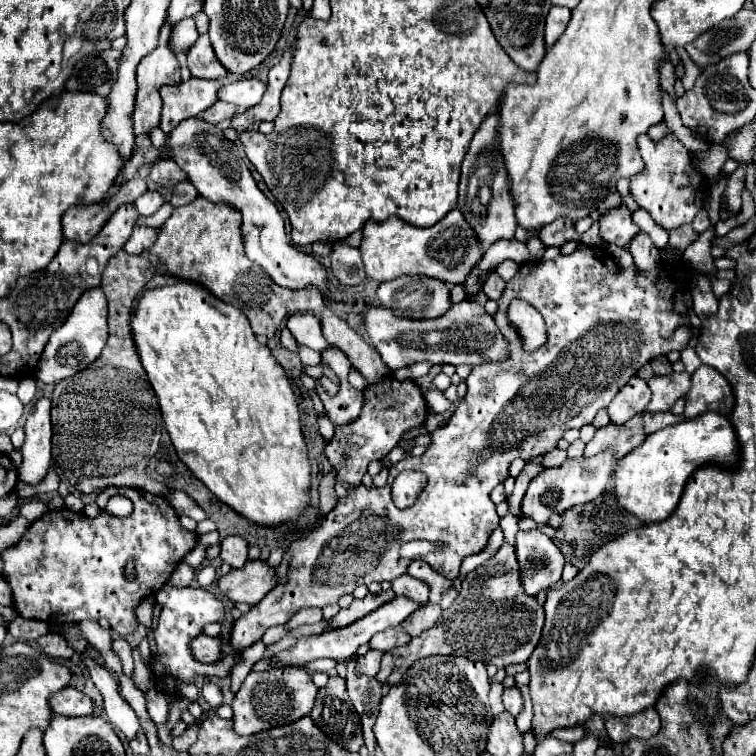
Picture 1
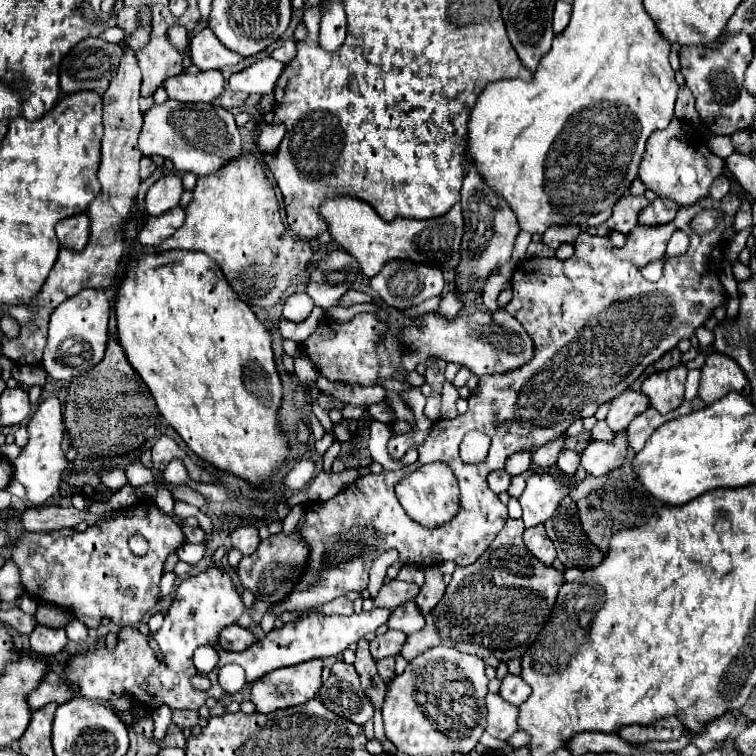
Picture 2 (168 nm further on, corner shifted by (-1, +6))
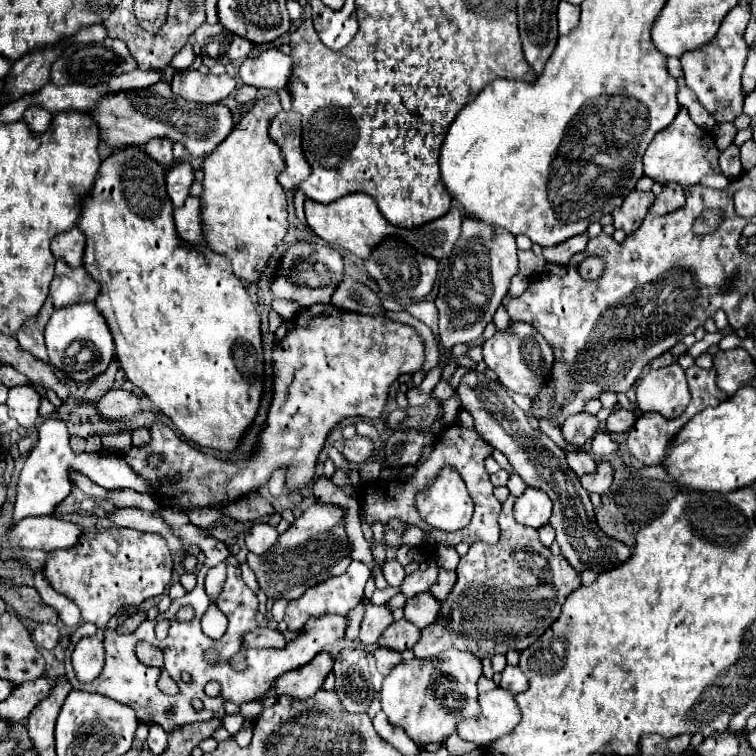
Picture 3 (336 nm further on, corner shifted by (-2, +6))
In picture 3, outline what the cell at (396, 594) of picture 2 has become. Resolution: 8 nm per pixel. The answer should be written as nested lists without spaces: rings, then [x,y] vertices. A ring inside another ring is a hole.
[[[434,561],[422,563],[412,575],[408,575],[408,577],[404,579],[404,583],[402,583],[402,593],[408,595],[408,597],[412,597],[412,595],[416,595],[416,593],[428,591],[430,585],[436,581],[438,571],[440,571],[440,569],[438,569],[438,565],[436,565]]]

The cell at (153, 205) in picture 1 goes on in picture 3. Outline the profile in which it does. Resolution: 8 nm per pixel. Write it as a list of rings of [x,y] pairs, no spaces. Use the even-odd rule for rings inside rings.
[[[178,163],[174,165],[168,175],[166,175],[166,183],[168,183],[168,195],[172,199],[172,203],[176,207],[184,205],[184,199],[190,195],[190,185],[194,181],[194,167],[190,163]]]

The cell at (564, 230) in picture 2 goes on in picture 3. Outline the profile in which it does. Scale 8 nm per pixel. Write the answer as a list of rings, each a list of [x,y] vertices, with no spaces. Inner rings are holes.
[[[584,233],[584,235],[576,235],[576,237],[568,239],[568,241],[560,243],[560,245],[546,247],[542,255],[544,255],[544,259],[546,259],[548,263],[554,263],[554,265],[562,265],[562,267],[566,267],[568,261],[570,261],[570,257],[572,257],[574,253],[584,251],[586,243],[588,243],[588,235],[586,235],[586,233]]]

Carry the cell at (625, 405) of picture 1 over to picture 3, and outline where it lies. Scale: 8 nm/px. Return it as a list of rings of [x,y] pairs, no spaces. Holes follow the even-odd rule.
[[[620,409],[616,413],[612,413],[606,421],[606,429],[610,433],[626,433],[636,421],[636,413],[634,411],[626,411],[626,409]]]

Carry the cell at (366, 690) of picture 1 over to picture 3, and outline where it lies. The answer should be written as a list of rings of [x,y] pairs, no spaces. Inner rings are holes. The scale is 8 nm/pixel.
[[[365,602],[364,621],[362,621],[362,629],[360,629],[360,641],[362,643],[374,643],[378,641],[380,633],[394,621],[392,611],[388,607],[388,603],[384,605],[374,605]]]

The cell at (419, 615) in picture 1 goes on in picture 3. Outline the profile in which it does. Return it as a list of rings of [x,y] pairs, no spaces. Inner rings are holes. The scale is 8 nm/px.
[[[442,569],[440,575],[438,575],[438,581],[432,585],[430,591],[436,595],[436,599],[444,601],[448,597],[448,593],[452,591],[454,583],[456,583],[456,573],[454,571],[448,571],[448,569]]]

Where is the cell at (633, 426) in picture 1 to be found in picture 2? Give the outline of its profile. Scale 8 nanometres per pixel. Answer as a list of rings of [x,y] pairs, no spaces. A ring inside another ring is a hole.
[[[619,431],[611,441],[591,441],[581,453],[581,465],[589,475],[605,475],[611,469],[617,469],[627,459],[627,431]]]

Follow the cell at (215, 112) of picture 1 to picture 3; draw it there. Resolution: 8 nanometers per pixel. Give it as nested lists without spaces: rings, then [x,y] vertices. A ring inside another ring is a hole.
[[[242,85],[242,89],[236,91],[236,97],[234,99],[238,103],[250,103],[250,101],[256,99],[256,93],[258,93],[258,89],[252,89],[250,85]]]

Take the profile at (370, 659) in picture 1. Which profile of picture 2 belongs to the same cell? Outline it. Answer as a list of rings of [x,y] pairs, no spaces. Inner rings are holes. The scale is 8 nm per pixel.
[[[387,631],[379,637],[375,637],[371,643],[369,643],[369,651],[371,651],[371,657],[377,661],[377,659],[383,659],[383,657],[389,657],[389,655],[399,655],[401,651],[401,645],[405,643],[407,635],[401,633],[401,631]]]

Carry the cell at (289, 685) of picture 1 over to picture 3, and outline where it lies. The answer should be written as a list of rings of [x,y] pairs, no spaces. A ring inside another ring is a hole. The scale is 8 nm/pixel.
[[[318,653],[310,663],[302,665],[300,669],[284,673],[276,679],[276,695],[288,695],[294,699],[308,699],[312,697],[332,671],[334,657],[330,653]]]

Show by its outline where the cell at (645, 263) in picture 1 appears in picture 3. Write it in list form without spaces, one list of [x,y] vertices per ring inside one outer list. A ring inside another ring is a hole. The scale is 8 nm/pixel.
[[[664,185],[664,191],[656,197],[656,201],[650,207],[652,215],[666,215],[684,205],[684,189],[680,185]]]

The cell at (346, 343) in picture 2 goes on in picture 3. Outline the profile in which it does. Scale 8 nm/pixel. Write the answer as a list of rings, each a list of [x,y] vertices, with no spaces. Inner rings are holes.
[[[318,303],[306,309],[300,309],[294,317],[294,327],[286,333],[282,341],[274,345],[272,351],[272,369],[274,369],[274,389],[272,401],[268,407],[266,425],[260,431],[258,451],[246,461],[222,461],[214,455],[206,455],[194,449],[188,441],[180,439],[168,425],[154,423],[150,431],[150,443],[142,447],[130,447],[122,453],[122,459],[144,477],[154,489],[160,507],[174,507],[180,511],[188,509],[206,509],[206,507],[224,507],[236,503],[242,495],[258,491],[266,485],[276,469],[286,469],[286,489],[300,491],[316,479],[316,463],[320,451],[330,435],[330,431],[348,417],[378,419],[388,403],[390,387],[402,373],[416,373],[424,363],[424,341],[410,327],[388,317],[368,317],[358,313],[344,313],[346,309],[336,309],[330,303]],[[150,453],[160,453],[164,457],[162,467],[148,469],[146,459]]]

